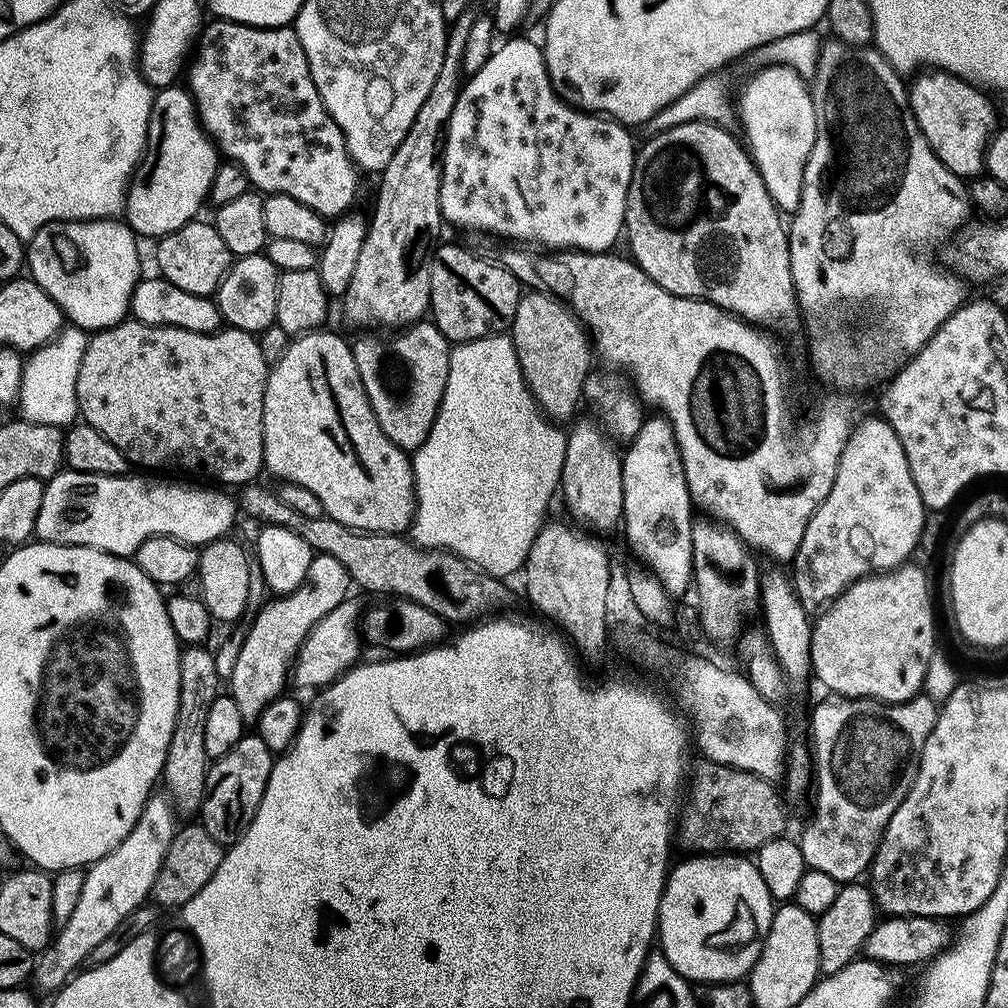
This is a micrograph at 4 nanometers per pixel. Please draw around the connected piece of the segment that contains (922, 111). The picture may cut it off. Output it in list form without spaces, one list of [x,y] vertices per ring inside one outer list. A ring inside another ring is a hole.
[[[924,70],[916,78],[908,88],[908,104],[934,154],[958,177],[981,175],[985,171],[984,154],[998,128],[996,112],[985,93],[961,76],[943,70]]]

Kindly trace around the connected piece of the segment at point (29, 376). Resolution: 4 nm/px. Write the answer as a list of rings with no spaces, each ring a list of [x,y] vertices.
[[[65,326],[49,344],[43,344],[25,359],[18,401],[18,408],[24,411],[21,412],[23,419],[32,420],[36,424],[57,426],[71,425],[77,419],[78,366],[82,366],[82,354],[86,354],[89,339],[89,333],[85,329]]]

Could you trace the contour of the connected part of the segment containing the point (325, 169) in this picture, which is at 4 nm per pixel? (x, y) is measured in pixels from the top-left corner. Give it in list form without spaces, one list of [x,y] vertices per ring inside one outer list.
[[[212,18],[203,25],[203,31],[194,44],[196,57],[191,60],[186,68],[188,81],[186,87],[192,94],[192,101],[196,104],[196,113],[200,116],[200,124],[216,145],[219,155],[227,158],[231,163],[242,166],[242,170],[248,176],[248,183],[253,189],[264,194],[286,194],[314,210],[318,215],[325,218],[339,218],[353,211],[352,203],[360,192],[360,176],[356,163],[352,161],[352,155],[348,152],[346,138],[334,122],[332,115],[326,110],[322,98],[318,94],[318,86],[314,86],[314,78],[310,74],[308,59],[304,53],[302,42],[298,38],[295,27],[281,26],[279,28],[256,28],[253,24],[239,24],[233,20]]]

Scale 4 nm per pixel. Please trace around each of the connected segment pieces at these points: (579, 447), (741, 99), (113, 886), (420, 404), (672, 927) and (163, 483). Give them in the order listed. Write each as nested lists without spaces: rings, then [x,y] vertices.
[[[588,418],[579,420],[571,425],[573,428],[568,432],[568,445],[560,475],[559,491],[562,496],[564,492],[564,500],[572,511],[571,519],[577,525],[605,534],[604,532],[610,531],[615,524],[617,527],[624,515],[620,469],[622,456],[619,451],[616,453],[617,445],[606,432],[601,431],[599,425]]]
[[[768,64],[761,72],[756,72],[744,84],[740,96],[738,92],[738,124],[744,127],[743,143],[761,172],[766,190],[781,213],[794,214],[798,210],[798,202],[802,198],[804,171],[810,158],[810,150],[814,150],[816,137],[816,111],[812,101],[812,93],[805,77],[784,64]]]
[[[167,795],[164,796],[149,796],[140,821],[130,830],[130,834],[126,834],[126,838],[122,838],[122,842],[114,846],[110,854],[103,856],[85,871],[82,894],[78,898],[78,906],[74,906],[74,914],[70,914],[70,918],[59,925],[51,945],[39,953],[35,961],[35,983],[51,990],[63,988],[77,975],[86,954],[90,954],[90,950],[94,950],[94,946],[106,938],[117,935],[121,931],[120,923],[144,899],[147,901],[151,897],[154,878],[158,878],[158,870],[178,831],[178,816],[173,801]]]
[[[417,322],[395,334],[388,334],[383,340],[380,334],[360,334],[357,340],[351,341],[354,362],[358,366],[358,374],[362,378],[362,386],[366,390],[366,398],[374,410],[374,418],[378,418],[378,426],[399,448],[411,454],[424,444],[430,434],[432,423],[436,417],[436,409],[440,407],[446,378],[450,366],[450,341],[444,337],[431,322]]]
[[[696,854],[691,858],[684,858],[680,865],[673,867],[668,874],[668,881],[664,887],[662,902],[660,903],[660,923],[658,925],[658,948],[670,962],[670,966],[679,976],[696,984],[721,984],[727,980],[744,980],[758,962],[772,925],[774,901],[766,890],[766,882],[762,882],[762,874],[758,874],[755,863],[744,854]]]
[[[61,470],[47,481],[42,494],[42,510],[38,510],[34,536],[45,544],[73,544],[97,548],[115,556],[135,557],[138,546],[146,538],[169,536],[184,544],[203,546],[211,540],[222,540],[229,535],[232,523],[238,517],[238,504],[224,492],[212,488],[195,488],[192,484],[179,484],[176,480],[155,480],[155,475],[103,476],[89,472]]]

